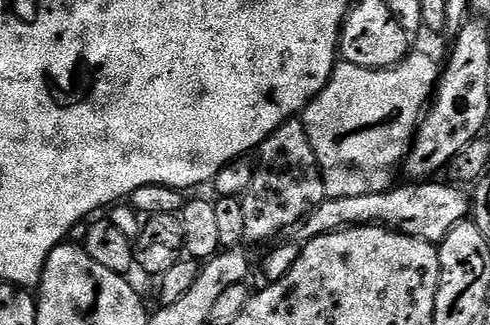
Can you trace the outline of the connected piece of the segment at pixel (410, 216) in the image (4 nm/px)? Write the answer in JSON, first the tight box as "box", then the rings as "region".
{"box":[296,179,471,243],"region":[[[433,179],[428,183],[398,184],[386,189],[384,193],[328,198],[322,205],[312,209],[300,225],[296,226],[296,240],[304,243],[319,235],[335,233],[339,229],[351,229],[354,225],[380,225],[392,229],[394,233],[439,243],[471,213],[471,197],[464,188],[453,183],[440,185],[439,182],[440,180]]]}

